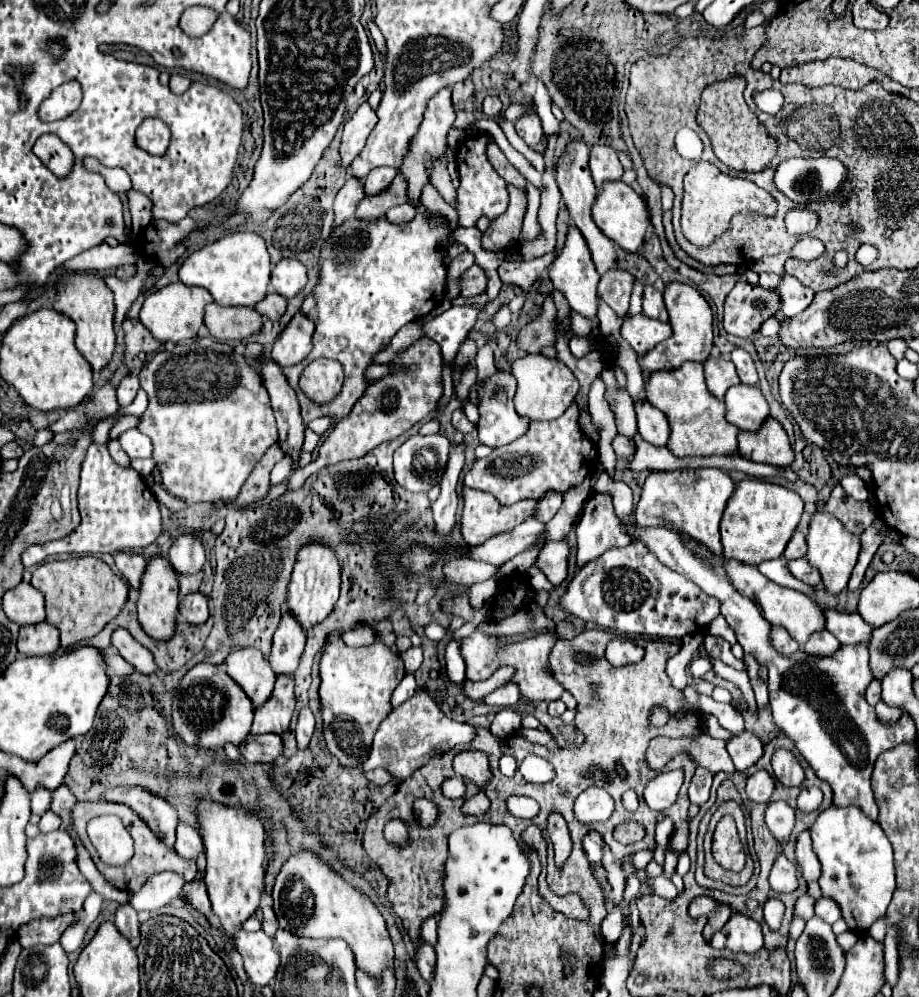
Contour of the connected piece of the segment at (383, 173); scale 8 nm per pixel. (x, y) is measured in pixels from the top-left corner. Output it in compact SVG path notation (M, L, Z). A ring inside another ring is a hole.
M374 168L366 180L364 180L364 190L366 194L372 196L372 192L380 192L380 188L388 188L388 184L392 184L392 176L396 176L396 168Z

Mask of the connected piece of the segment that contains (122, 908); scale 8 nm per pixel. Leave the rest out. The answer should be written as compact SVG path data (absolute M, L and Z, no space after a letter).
M126 902L126 904L120 904L118 910L116 910L116 920L114 920L116 928L136 946L138 944L138 916L136 916L136 910Z

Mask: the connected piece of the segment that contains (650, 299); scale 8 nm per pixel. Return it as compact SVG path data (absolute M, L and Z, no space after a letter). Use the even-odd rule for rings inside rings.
M644 286L642 308L644 308L644 314L648 318L656 318L660 322L668 322L668 314L666 314L666 308L664 308L662 294L654 286Z

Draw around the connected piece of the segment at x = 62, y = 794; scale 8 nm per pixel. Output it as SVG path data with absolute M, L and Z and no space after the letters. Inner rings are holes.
M62 784L60 788L56 788L52 792L50 810L56 812L56 816L60 816L60 820L62 820L60 830L64 830L64 832L72 830L72 808L74 808L74 804L76 804L76 798L66 784Z

